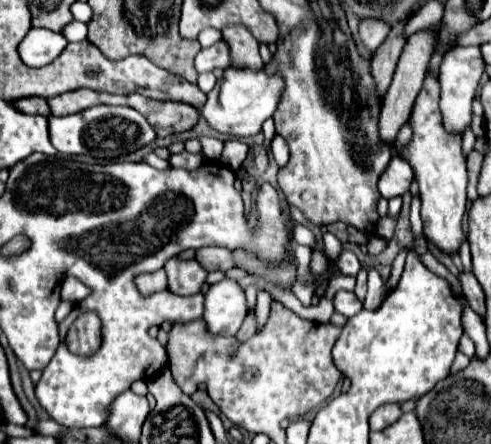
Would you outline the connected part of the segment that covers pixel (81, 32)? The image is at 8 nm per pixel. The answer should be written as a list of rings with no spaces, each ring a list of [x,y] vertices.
[[[73,21],[73,23],[69,23],[69,25],[63,29],[63,35],[65,35],[69,41],[83,41],[83,39],[87,39],[87,25],[81,23],[81,21]]]

